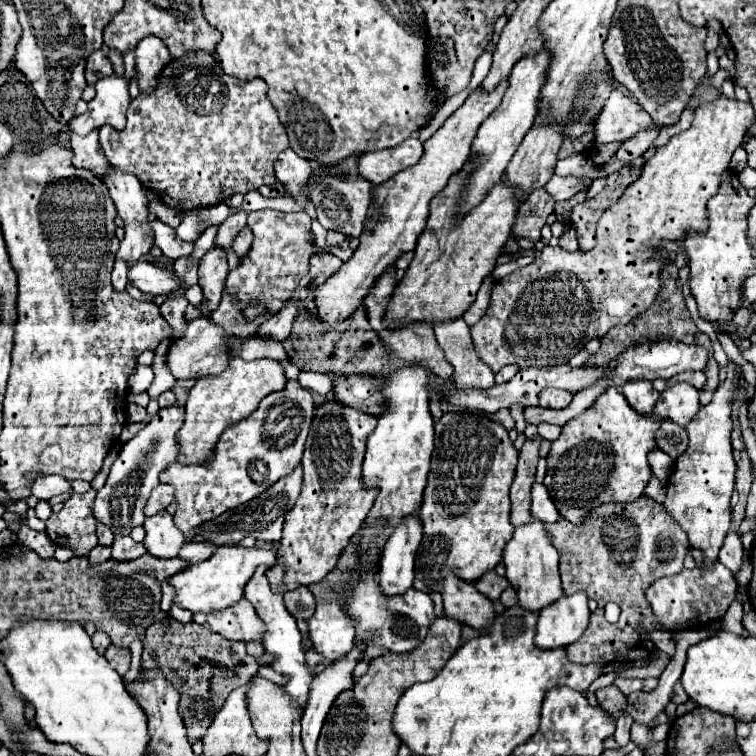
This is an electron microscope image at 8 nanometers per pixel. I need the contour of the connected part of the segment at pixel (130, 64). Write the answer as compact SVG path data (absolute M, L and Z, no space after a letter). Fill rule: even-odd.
M130 50L126 52L123 56L123 64L125 68L125 76L126 82L130 84L130 80L132 80L132 76L134 76L135 71L135 53L134 50Z

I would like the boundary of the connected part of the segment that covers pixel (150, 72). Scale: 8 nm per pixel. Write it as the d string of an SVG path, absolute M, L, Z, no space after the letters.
M148 36L140 40L140 44L136 46L136 78L140 92L148 94L152 92L152 88L156 88L156 80L170 60L172 58L168 54L168 48L160 38Z

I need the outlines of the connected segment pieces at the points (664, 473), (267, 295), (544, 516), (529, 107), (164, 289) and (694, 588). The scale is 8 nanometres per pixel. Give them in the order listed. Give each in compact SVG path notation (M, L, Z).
M658 448L648 454L648 462L650 462L650 468L652 468L652 472L654 472L654 476L656 476L658 480L668 480L670 474L674 472L674 462L672 462L672 458L668 458L668 456L666 456L664 452L660 452Z
M260 210L248 214L248 228L254 234L248 256L240 258L238 268L230 270L226 278L226 290L234 296L240 312L252 304L262 304L266 314L280 312L284 300L292 298L298 282L308 274L308 260L314 254L314 240L310 230L310 216L304 212L274 212Z
M535 482L531 488L530 512L536 520L542 520L542 522L556 522L560 518L560 514L558 514L543 483Z
M542 50L536 56L526 56L522 58L514 68L508 78L508 90L502 98L502 104L482 122L482 128L478 128L478 134L472 144L472 156L474 156L474 172L468 178L470 184L466 184L466 192L460 200L458 208L458 218L464 216L466 212L472 210L472 206L478 206L488 190L502 178L504 168L512 160L516 148L520 146L520 140L526 136L526 132L532 128L534 118L536 118L536 104L538 104L538 94L540 88L544 86L546 80L546 70L550 64L550 56Z
M140 260L136 266L130 268L128 278L136 284L136 288L142 294L168 296L172 292L184 290L182 280L176 276L176 272L168 268L158 268L152 262L144 262L144 260Z
M714 562L710 568L696 566L694 570L682 570L676 576L656 580L648 588L646 598L666 630L686 630L702 626L710 620L720 620L726 614L728 606L734 602L736 590L738 584L734 580L734 574L728 572L724 564Z

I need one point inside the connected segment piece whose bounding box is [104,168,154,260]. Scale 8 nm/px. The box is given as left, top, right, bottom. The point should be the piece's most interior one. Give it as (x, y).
(129, 195)

